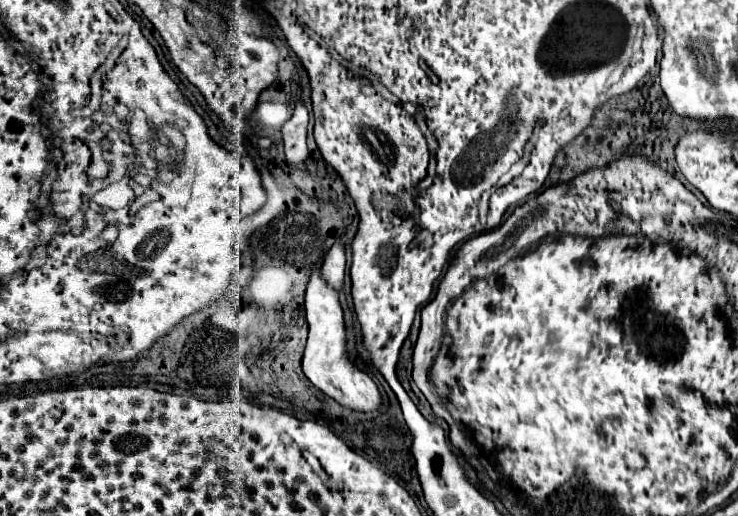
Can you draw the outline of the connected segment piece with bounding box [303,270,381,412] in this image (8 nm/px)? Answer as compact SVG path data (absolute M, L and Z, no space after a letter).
M313 270L309 276L305 290L305 312L309 324L309 340L303 354L303 374L307 376L307 380L329 398L337 400L341 406L361 412L377 410L381 404L381 394L375 382L365 372L361 372L349 358L347 330L337 292L333 290L333 286L327 286L327 280L321 276L319 270Z

